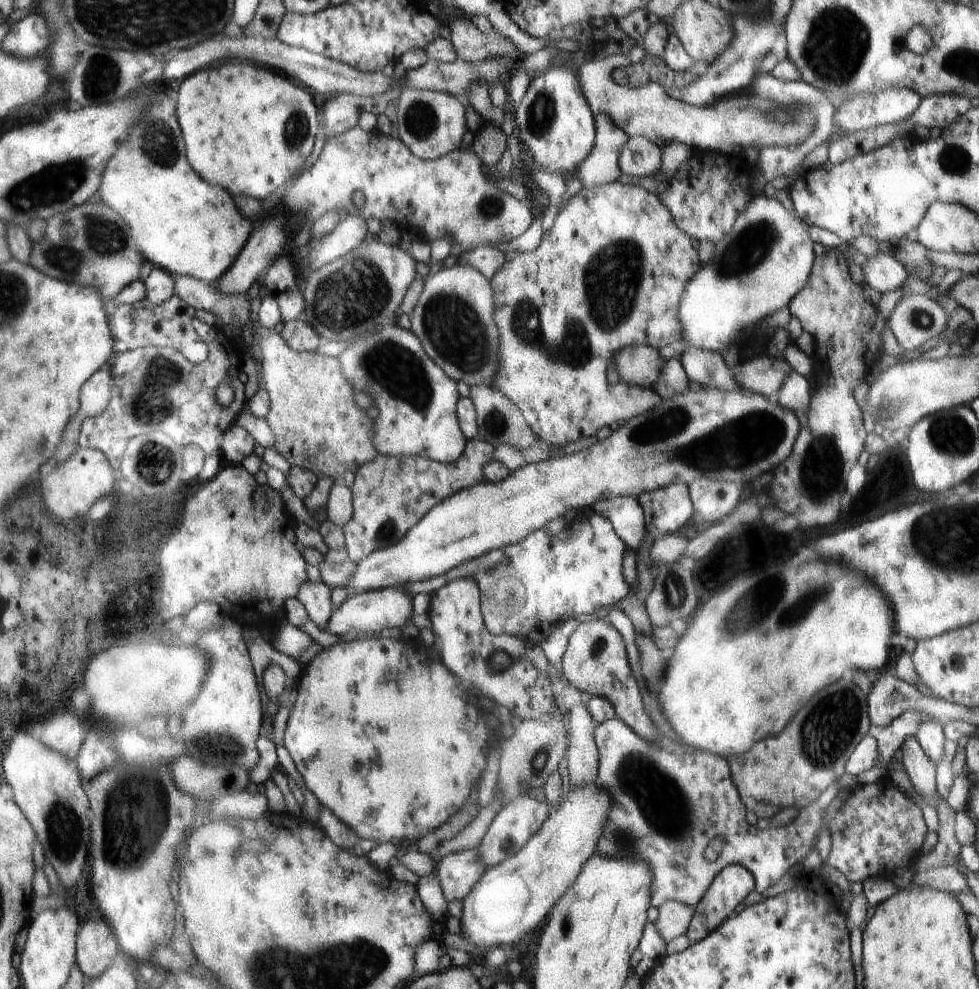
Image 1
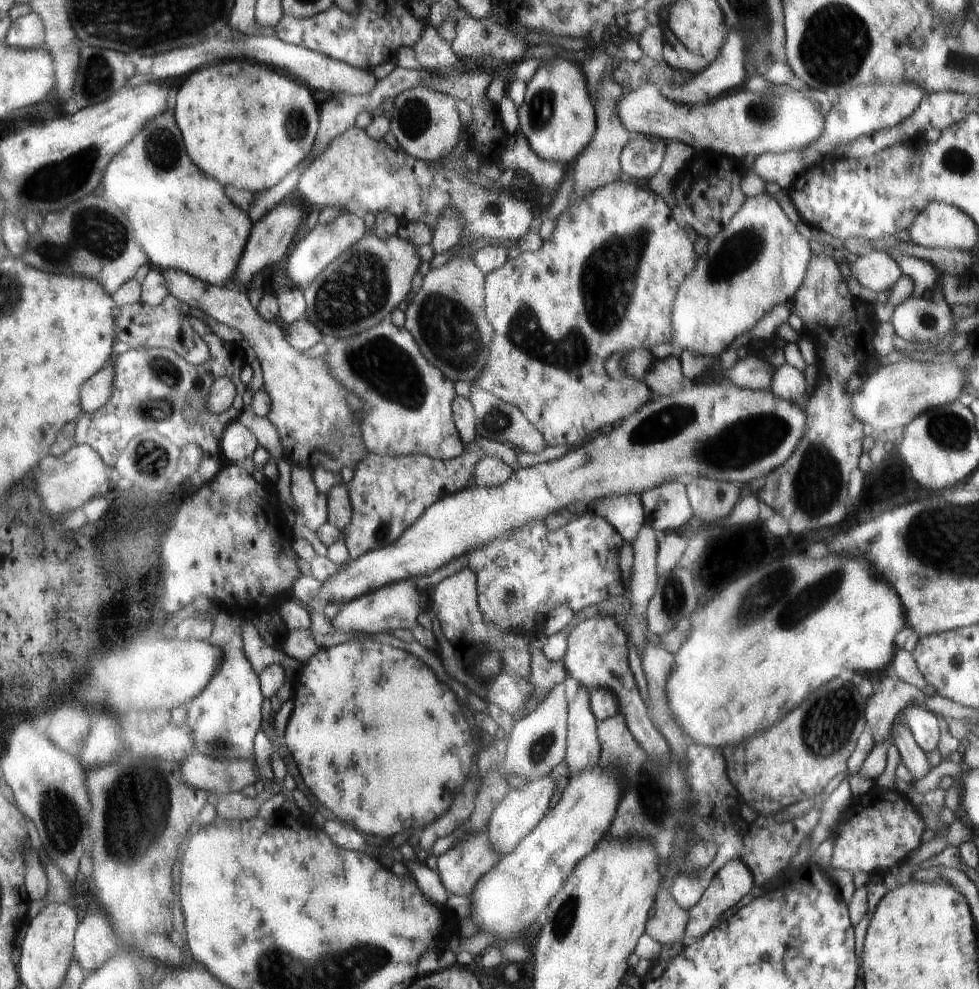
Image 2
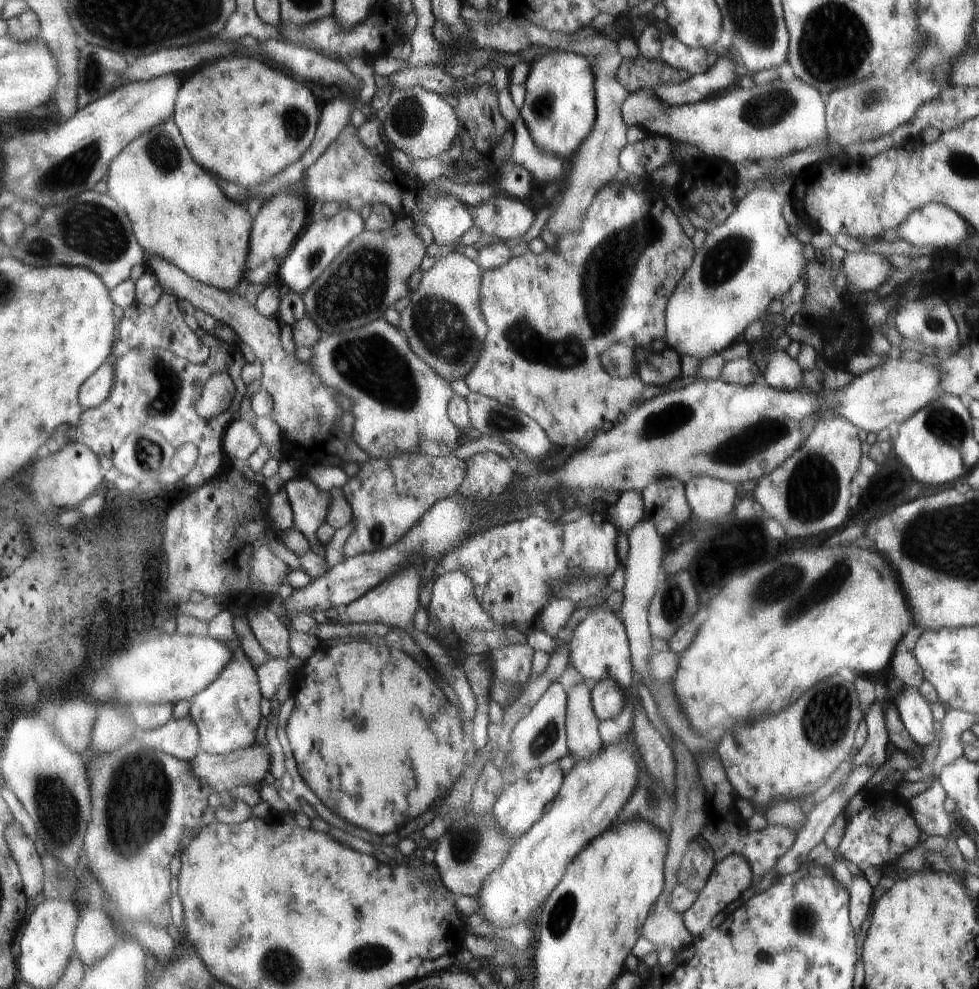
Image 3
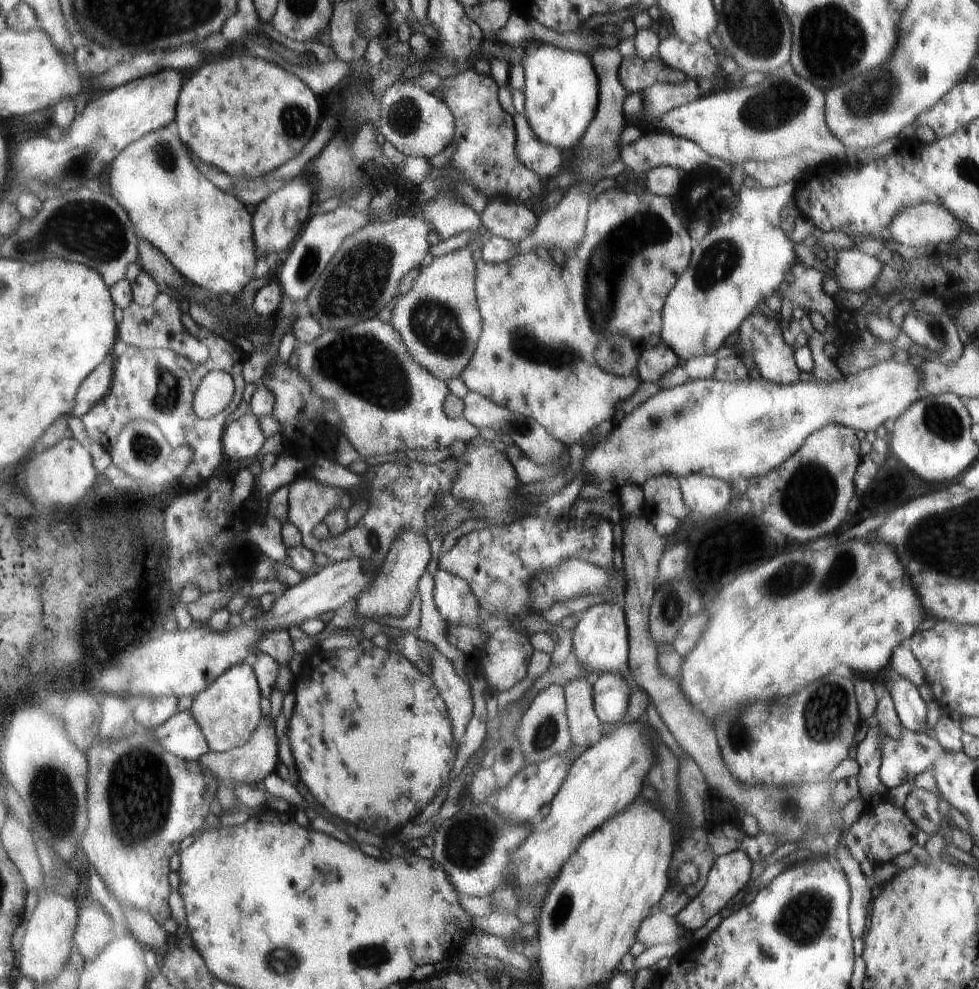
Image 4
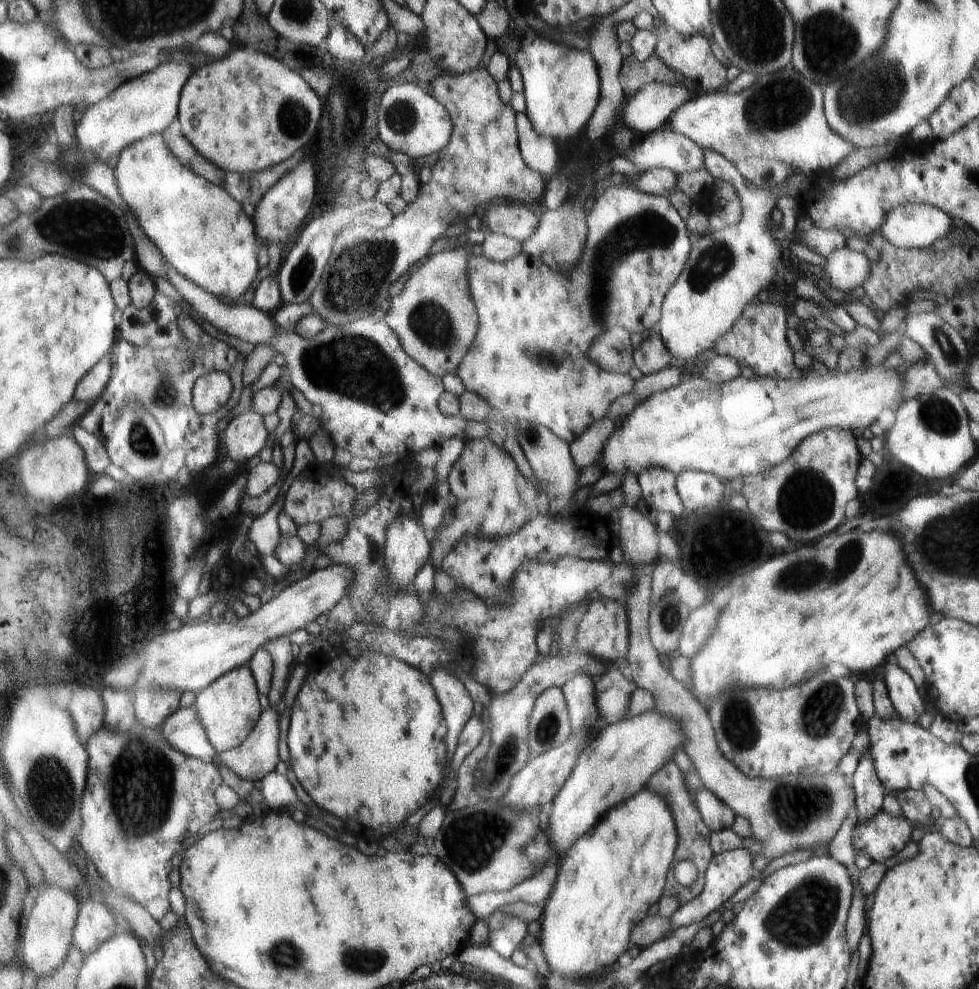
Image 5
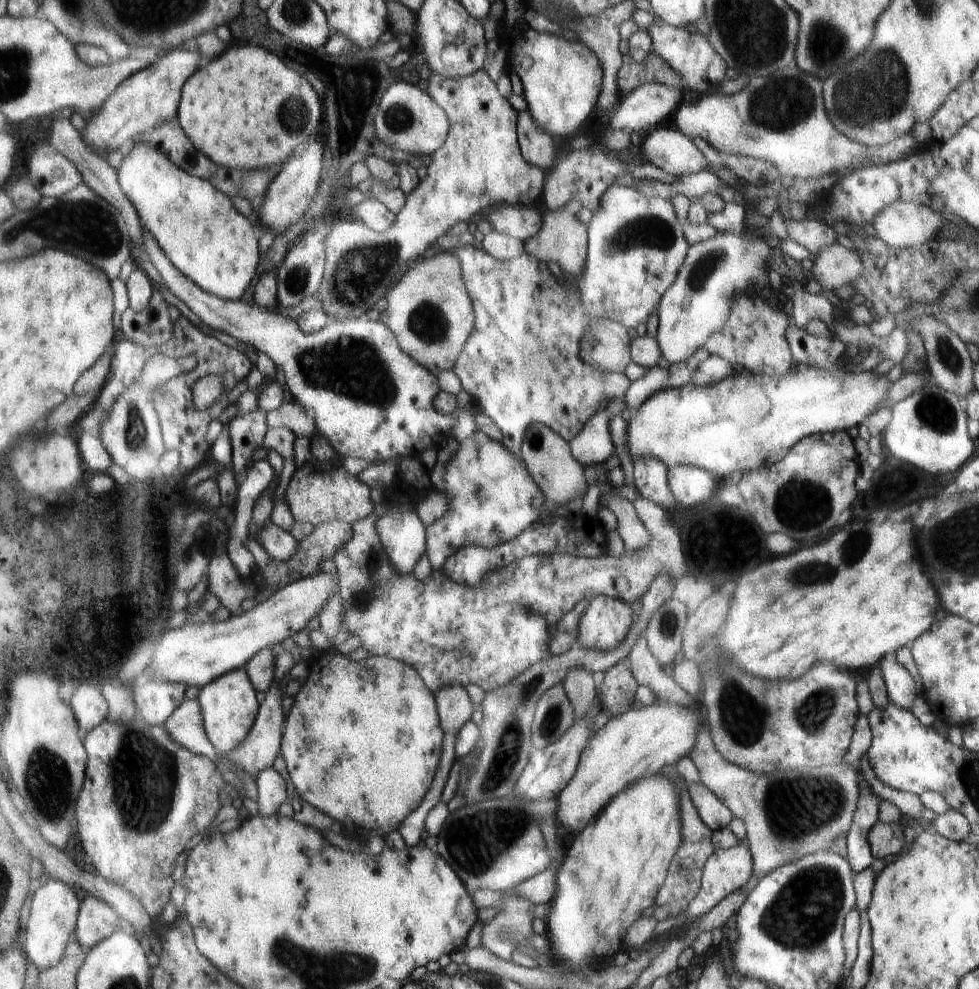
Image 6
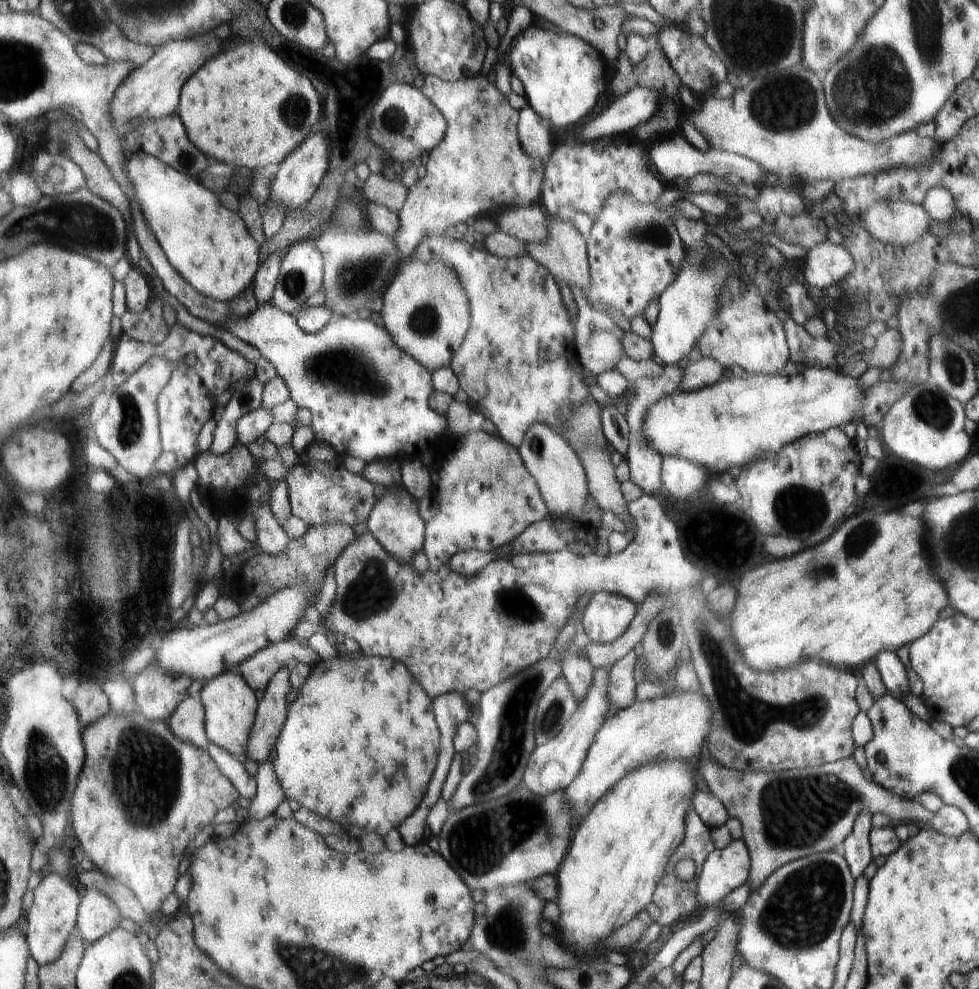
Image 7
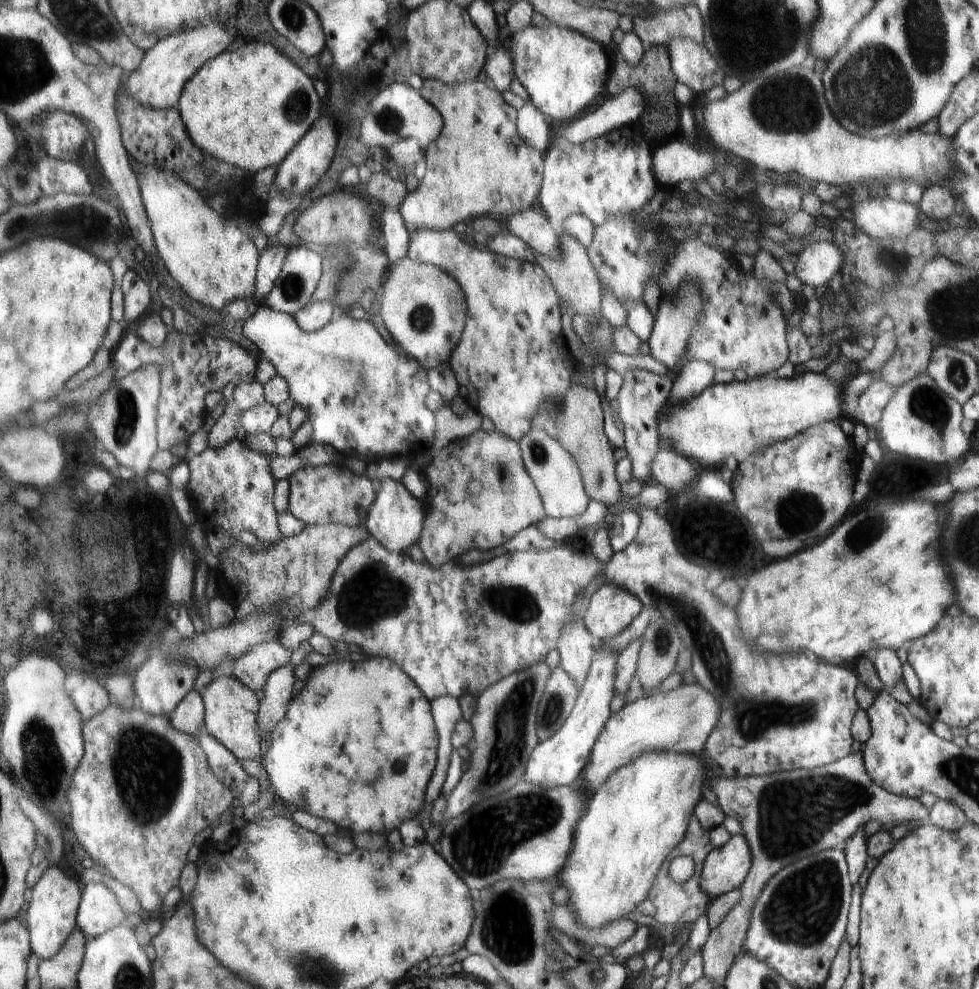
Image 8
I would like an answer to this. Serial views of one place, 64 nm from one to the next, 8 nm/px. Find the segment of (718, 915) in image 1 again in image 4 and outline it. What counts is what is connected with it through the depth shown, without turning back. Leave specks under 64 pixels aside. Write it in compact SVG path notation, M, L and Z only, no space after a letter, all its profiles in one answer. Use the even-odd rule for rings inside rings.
M743 850L730 851L717 857L710 868L705 887L698 893L698 896L690 899L688 907L676 915L678 924L690 932L701 928L708 922L710 916L714 916L718 910L722 910L726 906L726 902L732 896L736 896L751 881L750 878L752 878L752 864L750 864L749 856L746 856L746 852Z

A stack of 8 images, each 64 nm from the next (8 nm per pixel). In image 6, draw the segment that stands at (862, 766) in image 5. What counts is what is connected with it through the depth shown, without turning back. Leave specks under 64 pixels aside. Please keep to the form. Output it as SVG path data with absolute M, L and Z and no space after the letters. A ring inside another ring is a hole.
M858 768L858 780L860 780L861 798L858 798L856 814L853 816L853 824L850 826L849 835L846 836L846 850L848 850L848 864L854 872L866 870L874 860L866 834L870 832L873 824L878 819L878 804L881 799L876 796L872 786L868 784L866 776Z

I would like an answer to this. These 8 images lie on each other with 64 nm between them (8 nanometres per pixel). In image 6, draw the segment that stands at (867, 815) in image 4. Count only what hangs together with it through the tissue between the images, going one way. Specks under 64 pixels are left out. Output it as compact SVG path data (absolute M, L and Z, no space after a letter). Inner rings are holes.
M877 820L866 834L873 858L896 856L903 849L902 836L904 836L904 826L898 826L898 822L883 823Z

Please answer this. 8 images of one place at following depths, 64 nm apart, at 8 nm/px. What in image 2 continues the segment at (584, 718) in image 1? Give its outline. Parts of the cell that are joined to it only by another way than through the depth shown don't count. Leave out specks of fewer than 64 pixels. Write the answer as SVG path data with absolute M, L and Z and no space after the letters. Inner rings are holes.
M580 685L576 698L568 703L568 752L565 761L570 768L570 777L584 769L598 768L601 754L598 728L589 691Z

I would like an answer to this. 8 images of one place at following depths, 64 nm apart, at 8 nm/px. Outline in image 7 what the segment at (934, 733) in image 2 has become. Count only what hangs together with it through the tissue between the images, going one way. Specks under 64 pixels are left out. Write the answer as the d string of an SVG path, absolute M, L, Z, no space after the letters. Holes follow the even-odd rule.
M881 652L876 660L876 666L890 696L903 701L905 695L911 694L906 668L895 652Z

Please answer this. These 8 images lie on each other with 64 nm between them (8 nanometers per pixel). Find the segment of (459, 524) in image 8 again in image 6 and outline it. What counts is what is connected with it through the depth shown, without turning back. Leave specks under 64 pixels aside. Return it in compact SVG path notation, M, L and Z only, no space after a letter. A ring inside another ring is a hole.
M480 431L459 443L460 447L447 463L444 473L448 509L440 519L429 526L426 539L426 554L431 562L432 571L441 571L449 557L466 544L494 548L498 544L516 539L549 511L545 494L537 485L537 481L524 470L514 452L508 450L501 442L490 439Z

